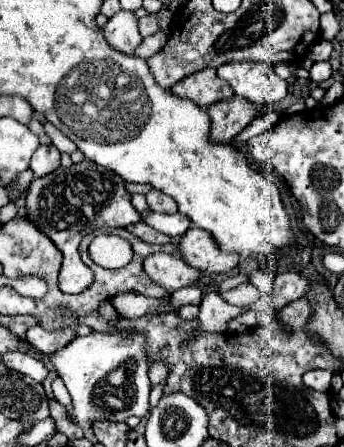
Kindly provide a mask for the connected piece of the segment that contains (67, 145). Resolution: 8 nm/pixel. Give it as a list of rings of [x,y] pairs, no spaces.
[[[46,123],[44,129],[46,129],[48,137],[52,139],[52,145],[54,145],[60,153],[74,153],[74,151],[76,151],[74,141],[68,139],[68,137],[64,137],[64,133],[62,133],[60,129],[56,129],[52,123]]]

